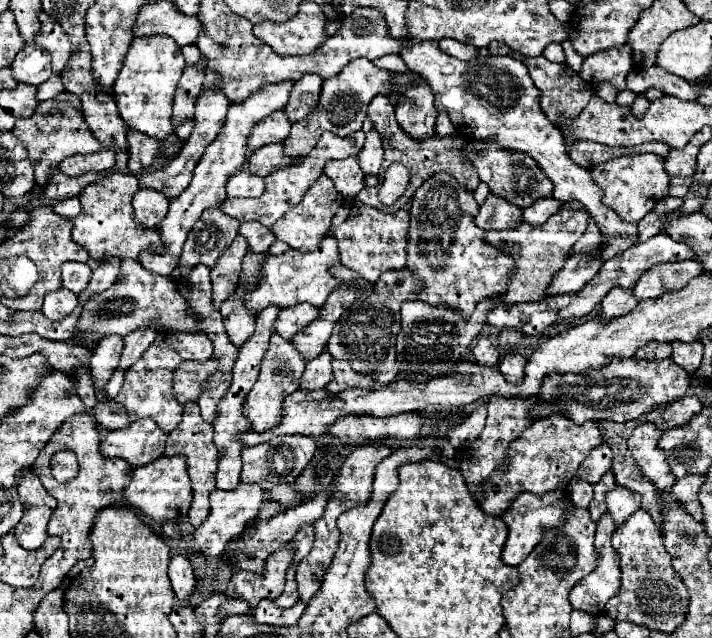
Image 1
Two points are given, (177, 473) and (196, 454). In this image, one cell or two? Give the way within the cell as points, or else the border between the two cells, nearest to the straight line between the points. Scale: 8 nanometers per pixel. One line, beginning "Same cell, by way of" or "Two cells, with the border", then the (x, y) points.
Two cells, with the border (164, 455), (168, 457), (183, 455), (186, 458), (187, 472), (189, 473), (191, 479), (193, 491), (191, 507), (187, 512), (186, 520)

